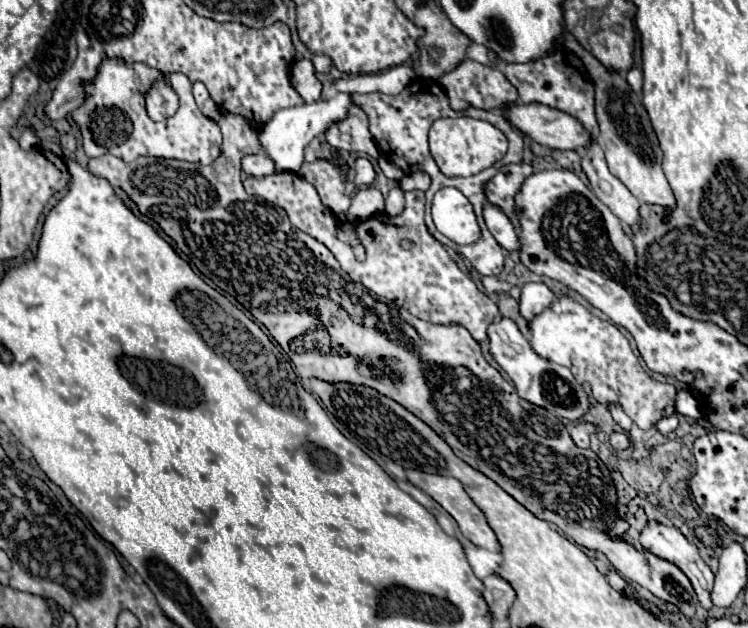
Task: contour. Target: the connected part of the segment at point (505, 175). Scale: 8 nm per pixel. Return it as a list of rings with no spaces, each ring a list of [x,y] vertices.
[[[508,164],[504,168],[500,168],[500,172],[486,184],[484,194],[486,200],[500,206],[506,216],[512,220],[512,224],[518,230],[518,216],[514,212],[514,196],[516,190],[522,186],[522,182],[532,174],[532,166],[530,164]]]

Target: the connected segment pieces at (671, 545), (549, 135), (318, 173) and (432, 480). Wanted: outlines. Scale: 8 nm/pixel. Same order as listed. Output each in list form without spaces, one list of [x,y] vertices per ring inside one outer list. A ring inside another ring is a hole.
[[[648,522],[648,526],[640,534],[640,542],[644,550],[680,566],[680,570],[690,580],[700,580],[700,586],[708,586],[708,602],[712,602],[710,592],[714,584],[714,574],[702,560],[698,548],[692,542],[688,542],[678,528]]]
[[[510,104],[506,110],[506,120],[516,128],[520,130],[524,136],[528,136],[530,140],[538,142],[538,144],[544,144],[548,148],[558,148],[558,150],[578,150],[578,148],[584,148],[588,146],[588,140],[590,140],[590,134],[582,128],[582,124],[572,118],[570,114],[566,112],[560,112],[560,110],[554,110],[554,108],[548,108],[544,104]]]
[[[324,158],[304,162],[302,168],[298,170],[298,174],[316,188],[322,204],[328,206],[332,212],[336,212],[336,216],[342,216],[342,212],[348,210],[350,206],[348,196],[344,196],[344,182],[348,172],[350,166],[346,162],[340,162],[338,166]]]
[[[408,470],[408,480],[418,486],[420,490],[424,490],[426,494],[430,494],[460,526],[460,532],[470,540],[474,542],[476,546],[480,548],[486,548],[486,550],[492,550],[492,552],[500,552],[500,542],[494,534],[494,530],[488,526],[486,522],[486,516],[482,514],[482,510],[472,502],[472,498],[466,494],[464,486],[456,480],[456,478],[448,478],[448,476],[440,476],[440,474],[426,474],[426,472],[418,472],[418,470]]]

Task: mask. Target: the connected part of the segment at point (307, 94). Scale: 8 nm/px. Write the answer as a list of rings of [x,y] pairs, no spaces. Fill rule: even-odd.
[[[298,58],[294,62],[294,88],[304,100],[318,100],[320,98],[320,82],[314,74],[314,66],[306,58]]]

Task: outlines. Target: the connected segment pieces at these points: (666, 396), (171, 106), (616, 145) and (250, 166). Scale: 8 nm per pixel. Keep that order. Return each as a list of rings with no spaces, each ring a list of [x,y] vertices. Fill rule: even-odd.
[[[570,296],[556,298],[550,308],[528,322],[528,328],[532,350],[538,356],[570,368],[580,384],[586,382],[590,386],[590,396],[598,404],[620,404],[642,430],[650,430],[660,418],[676,412],[676,388],[672,384],[654,382],[640,366],[626,336],[622,336],[614,324],[592,316]]]
[[[154,86],[146,96],[146,110],[152,120],[166,120],[178,110],[178,96],[170,86]]]
[[[564,32],[566,48],[572,50],[586,66],[592,84],[594,84],[594,100],[596,100],[596,120],[600,126],[600,138],[606,152],[606,162],[610,172],[620,178],[626,188],[640,200],[648,204],[660,204],[674,208],[676,200],[670,190],[670,184],[662,172],[662,150],[658,146],[656,132],[648,120],[648,114],[640,102],[640,96],[630,88],[622,72],[616,72],[612,68],[604,68],[586,48],[578,44],[578,40]]]
[[[252,154],[252,156],[244,156],[242,160],[242,170],[248,174],[248,176],[268,176],[268,174],[274,174],[274,162],[264,156],[264,154]]]

